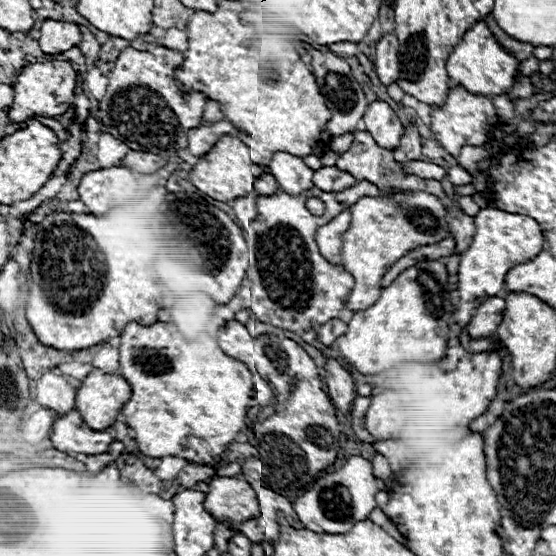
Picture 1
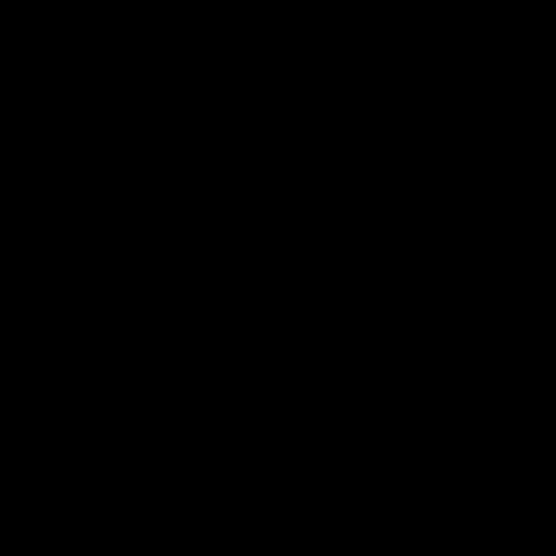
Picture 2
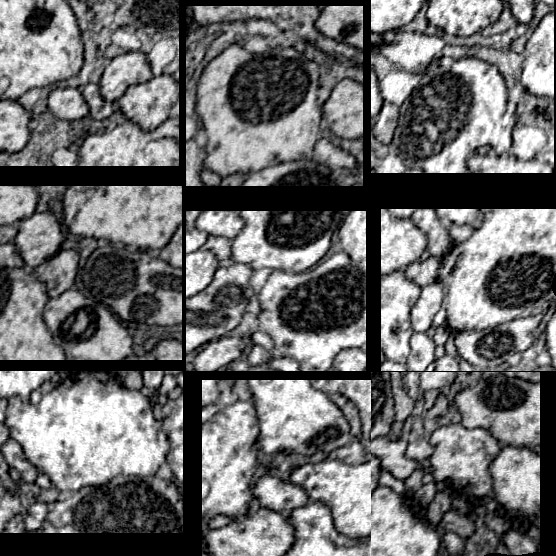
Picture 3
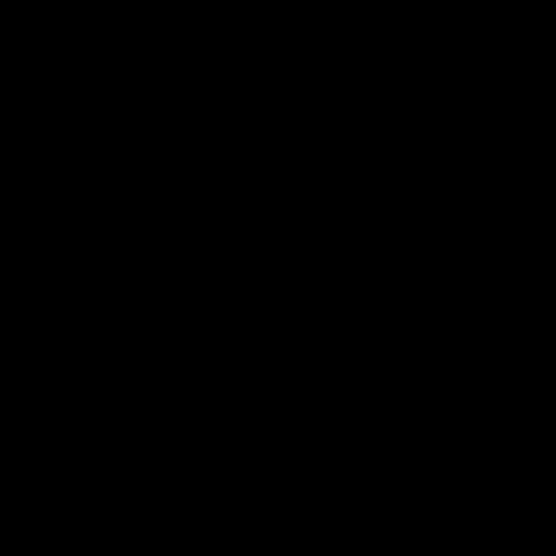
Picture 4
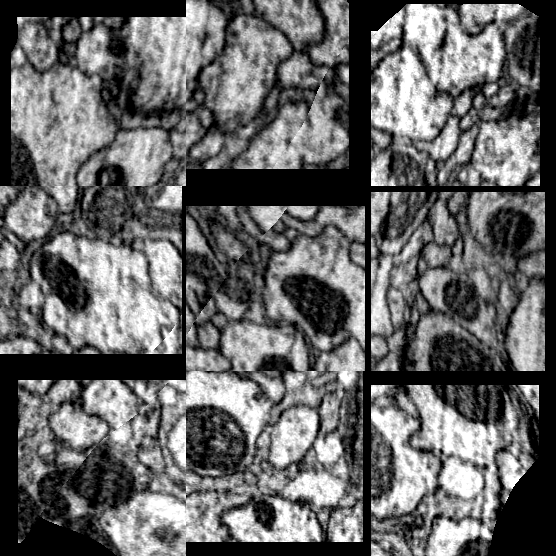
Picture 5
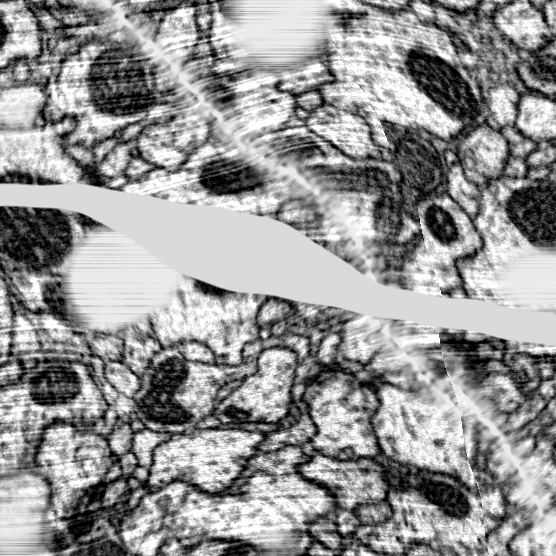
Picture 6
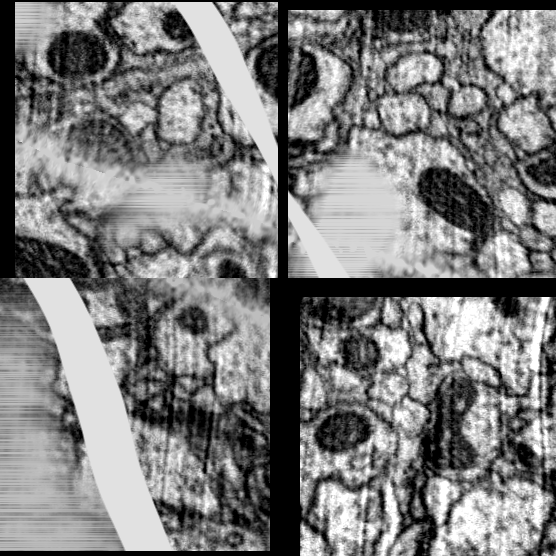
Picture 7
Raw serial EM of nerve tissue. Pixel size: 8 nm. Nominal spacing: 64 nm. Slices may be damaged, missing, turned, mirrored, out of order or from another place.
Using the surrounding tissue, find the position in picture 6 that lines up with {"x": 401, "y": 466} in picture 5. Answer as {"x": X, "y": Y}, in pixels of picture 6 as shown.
{"x": 84, "y": 92}

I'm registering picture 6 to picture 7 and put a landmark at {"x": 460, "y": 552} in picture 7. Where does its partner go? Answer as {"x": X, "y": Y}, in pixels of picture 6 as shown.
{"x": 167, "y": 484}

